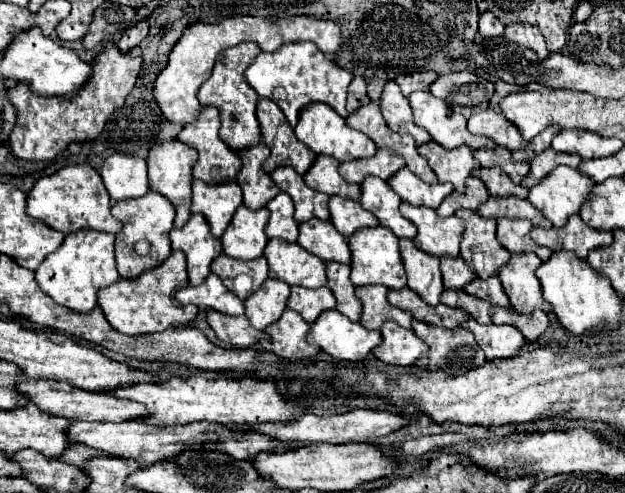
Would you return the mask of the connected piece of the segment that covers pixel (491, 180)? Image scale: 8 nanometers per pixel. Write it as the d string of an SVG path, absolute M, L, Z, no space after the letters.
M475 168L473 176L481 178L487 184L491 196L505 196L507 194L507 196L527 198L529 188L525 188L521 184L513 184L513 180L501 168L479 168L479 170Z

